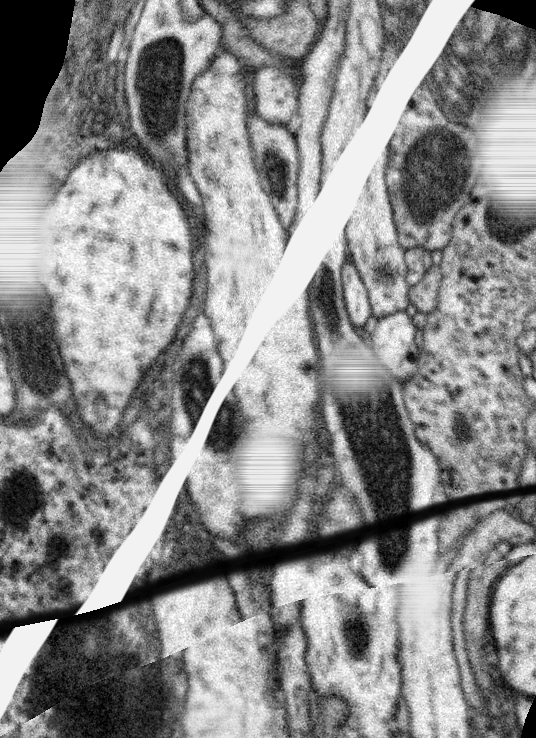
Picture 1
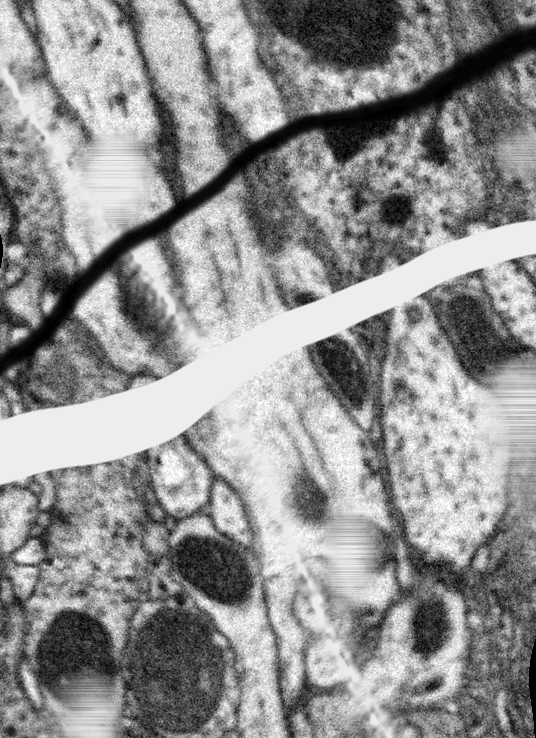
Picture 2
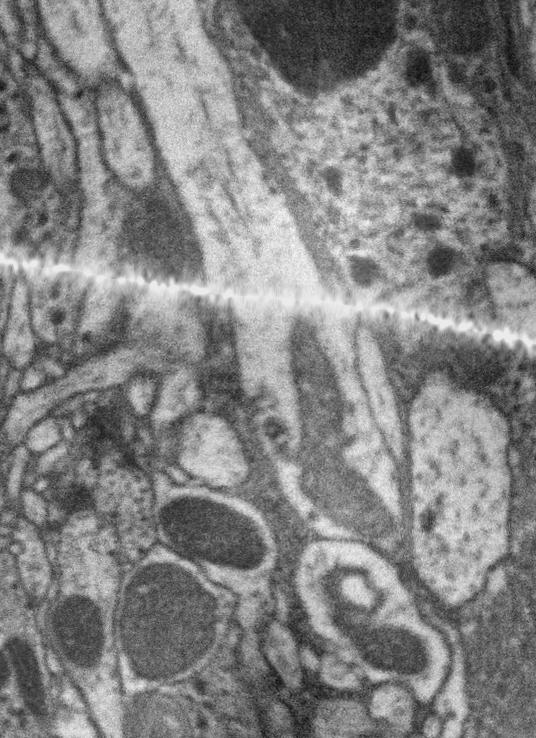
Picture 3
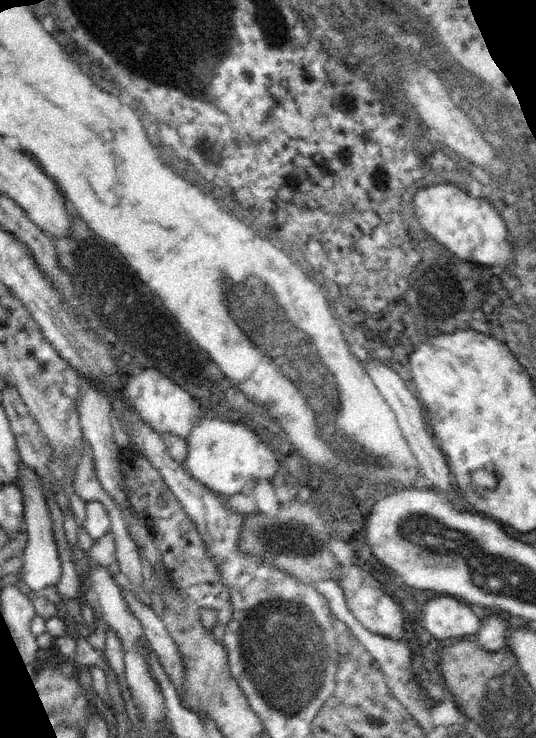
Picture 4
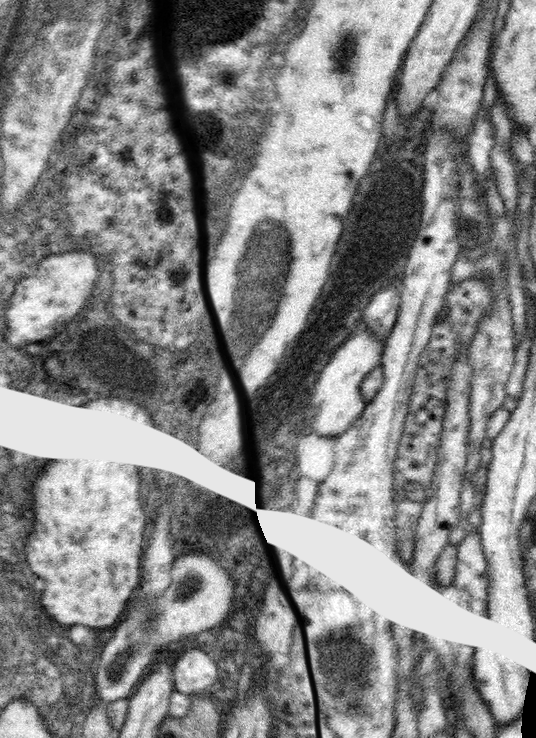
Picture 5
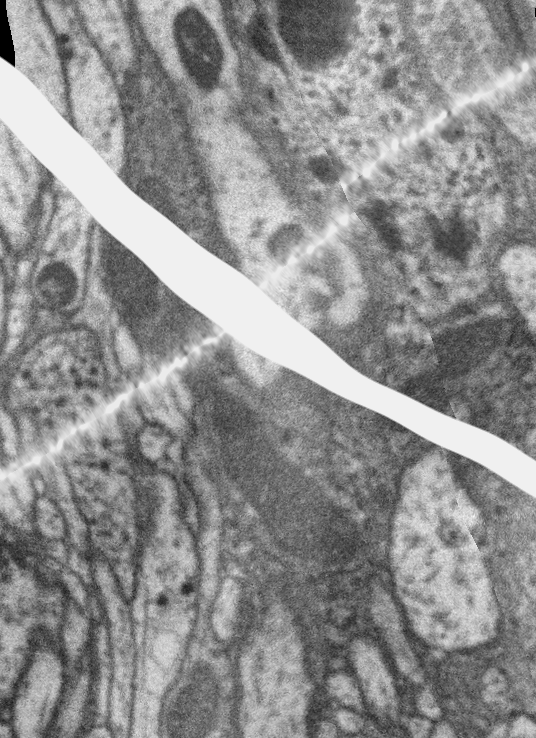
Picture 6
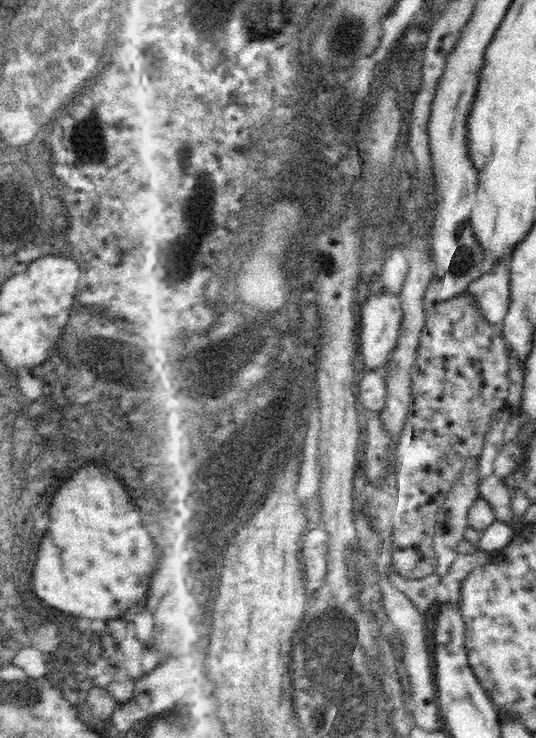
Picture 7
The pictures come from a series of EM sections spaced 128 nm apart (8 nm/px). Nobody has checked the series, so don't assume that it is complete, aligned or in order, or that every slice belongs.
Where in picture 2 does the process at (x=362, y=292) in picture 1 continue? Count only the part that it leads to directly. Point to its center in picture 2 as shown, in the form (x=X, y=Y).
(x=228, y=513)

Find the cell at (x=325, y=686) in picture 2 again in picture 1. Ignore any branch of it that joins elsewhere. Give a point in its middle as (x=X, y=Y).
(x=273, y=93)

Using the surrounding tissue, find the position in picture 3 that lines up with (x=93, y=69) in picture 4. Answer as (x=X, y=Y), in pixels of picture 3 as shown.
(x=222, y=19)

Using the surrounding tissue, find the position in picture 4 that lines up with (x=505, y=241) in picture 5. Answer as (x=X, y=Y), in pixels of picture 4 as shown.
(x=16, y=360)

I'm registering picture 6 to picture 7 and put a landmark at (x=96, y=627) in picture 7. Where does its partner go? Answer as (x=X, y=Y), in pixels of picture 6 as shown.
(x=446, y=667)

